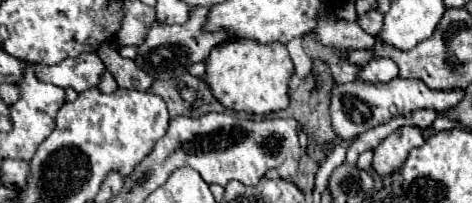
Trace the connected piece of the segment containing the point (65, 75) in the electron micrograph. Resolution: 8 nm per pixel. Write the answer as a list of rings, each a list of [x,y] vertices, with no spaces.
[[[82,53],[74,59],[68,57],[58,65],[32,65],[32,67],[38,69],[38,81],[46,81],[46,83],[52,83],[52,85],[62,87],[62,89],[72,87],[78,93],[86,91],[88,87],[98,87],[102,81],[102,75],[106,73],[106,65],[102,63],[102,59],[96,53]]]

